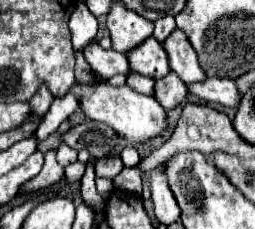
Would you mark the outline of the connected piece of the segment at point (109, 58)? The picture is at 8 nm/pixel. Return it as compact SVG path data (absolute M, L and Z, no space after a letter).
M93 42L93 44L89 44L85 48L85 56L87 56L87 62L91 64L91 68L103 80L109 80L115 74L125 74L125 76L131 74L127 56L123 56L123 54L119 54L115 50L103 50L97 42Z

